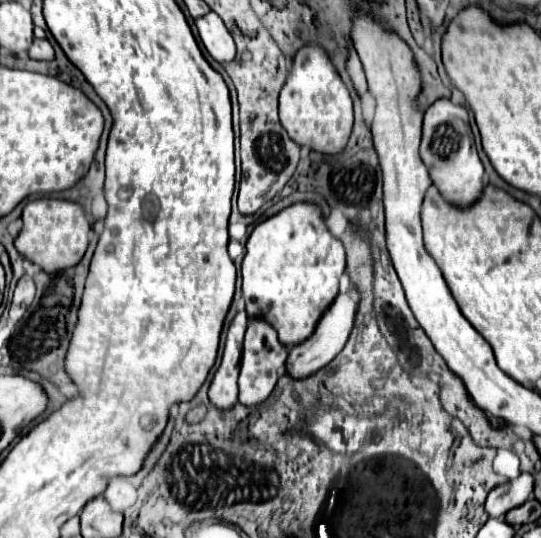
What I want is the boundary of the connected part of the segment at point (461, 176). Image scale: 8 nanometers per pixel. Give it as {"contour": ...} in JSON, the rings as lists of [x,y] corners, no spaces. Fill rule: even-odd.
{"contour":[[[447,98],[433,102],[423,118],[423,138],[421,138],[421,160],[429,170],[433,186],[441,196],[457,208],[473,206],[485,190],[485,170],[479,160],[475,140],[469,126],[469,116],[463,106],[453,104]]]}

